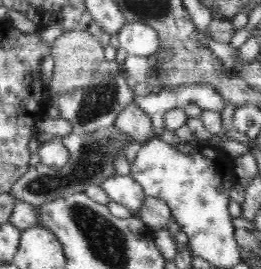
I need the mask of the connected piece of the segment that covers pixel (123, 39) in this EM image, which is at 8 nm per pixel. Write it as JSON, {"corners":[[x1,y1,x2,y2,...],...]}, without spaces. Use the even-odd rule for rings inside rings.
{"corners":[[125,23,117,33,119,45,128,55,151,58,161,45,158,32,145,23]]}

